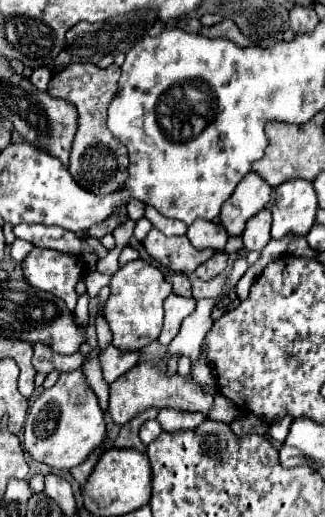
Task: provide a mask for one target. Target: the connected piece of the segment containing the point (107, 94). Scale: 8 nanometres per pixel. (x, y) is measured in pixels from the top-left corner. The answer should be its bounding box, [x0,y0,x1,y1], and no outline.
[47,61,129,199]

